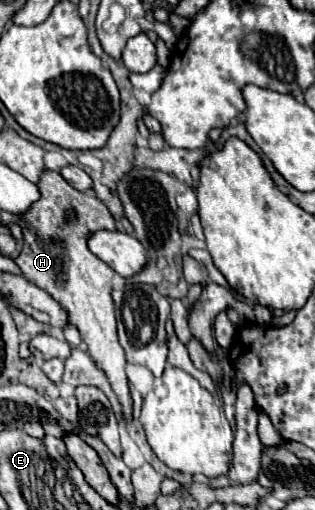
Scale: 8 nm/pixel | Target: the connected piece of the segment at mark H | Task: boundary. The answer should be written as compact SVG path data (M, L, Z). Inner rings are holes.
M44 171L40 177L38 189L42 193L40 201L36 201L28 213L24 213L22 221L18 221L24 229L24 249L16 259L24 279L34 283L36 287L44 289L52 295L54 301L66 311L70 323L80 331L82 341L88 347L88 355L94 359L96 367L104 371L108 377L120 405L124 411L126 421L132 419L132 395L128 389L126 377L126 355L118 343L116 333L116 311L112 303L112 269L100 261L88 249L88 235L94 235L100 229L116 231L118 223L110 215L108 207L100 203L94 195L76 191L66 179L56 171ZM66 209L76 211L74 221L66 221Z

